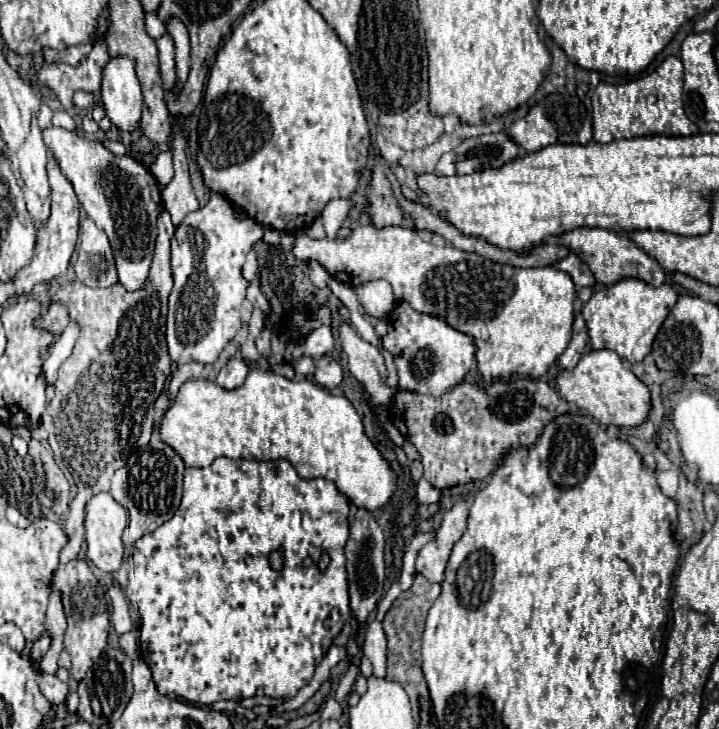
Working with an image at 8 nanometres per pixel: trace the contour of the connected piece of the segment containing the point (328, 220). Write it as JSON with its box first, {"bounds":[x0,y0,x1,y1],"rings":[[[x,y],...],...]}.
{"bounds":[320,198,350,238],"rings":[[[334,198],[332,202],[328,202],[320,214],[322,222],[324,222],[324,228],[326,228],[326,236],[328,238],[334,238],[342,226],[342,222],[348,218],[348,212],[350,212],[350,200],[346,198]]]}

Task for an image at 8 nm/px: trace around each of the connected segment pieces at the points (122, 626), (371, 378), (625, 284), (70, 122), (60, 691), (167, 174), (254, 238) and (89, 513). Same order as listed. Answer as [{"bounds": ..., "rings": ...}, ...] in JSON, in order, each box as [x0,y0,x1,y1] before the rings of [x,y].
[{"bounds":[108,584,134,636],"rings":[[[112,584],[112,586],[108,588],[108,594],[110,594],[110,598],[112,598],[112,616],[110,616],[110,620],[112,620],[112,626],[114,626],[116,634],[122,636],[122,634],[126,634],[126,632],[132,632],[132,630],[134,630],[134,624],[132,624],[132,620],[130,620],[128,600],[126,600],[122,588],[120,588],[118,584]]]},{"bounds":[338,324,396,406],"rings":[[[350,324],[338,326],[338,338],[342,342],[342,350],[348,354],[348,372],[366,388],[374,404],[388,406],[396,390],[384,384],[386,366],[378,348],[364,342]]]},{"bounds":[582,278,678,364],"rings":[[[624,278],[616,284],[602,286],[582,308],[582,316],[590,334],[588,346],[594,350],[614,350],[620,358],[626,358],[632,364],[642,362],[650,354],[652,342],[676,300],[678,292],[670,284],[650,286],[638,278]]]},{"bounds":[54,110,76,131],"rings":[[[58,110],[56,111],[56,122],[54,122],[55,126],[61,126],[69,131],[74,131],[76,129],[76,124],[71,115],[69,115],[66,111]]]},{"bounds":[40,674,68,706],"rings":[[[42,674],[40,690],[42,690],[42,694],[44,694],[54,706],[62,704],[62,702],[66,700],[66,696],[68,696],[68,684],[60,682],[60,680],[58,680],[56,676],[52,676],[52,674]]]},{"bounds":[150,150,172,184],"rings":[[[170,150],[160,152],[156,162],[150,166],[150,170],[160,184],[168,184],[172,180],[172,152]]]},{"bounds":[166,194,262,364],"rings":[[[212,194],[210,202],[190,212],[172,238],[174,288],[166,320],[166,342],[176,364],[214,364],[224,346],[242,326],[240,304],[246,298],[248,280],[242,276],[246,254],[262,240],[262,226],[252,218],[236,218],[230,202]]]},{"bounds":[86,492,128,572],"rings":[[[100,492],[96,496],[92,496],[88,500],[86,506],[86,544],[88,544],[88,558],[94,562],[96,568],[104,570],[104,572],[116,572],[122,564],[122,556],[124,556],[124,546],[122,546],[122,532],[126,528],[128,522],[128,514],[126,510],[108,494],[108,492]]]}]

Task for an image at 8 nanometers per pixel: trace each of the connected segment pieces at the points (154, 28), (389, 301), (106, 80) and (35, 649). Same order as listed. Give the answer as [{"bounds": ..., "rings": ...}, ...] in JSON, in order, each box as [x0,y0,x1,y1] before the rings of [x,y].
[{"bounds":[145,12,167,40],"rings":[[[154,12],[145,13],[145,30],[152,40],[158,40],[167,34],[165,24]]]},{"bounds":[356,280,396,318],"rings":[[[370,280],[356,288],[358,302],[364,306],[366,314],[372,318],[388,318],[388,314],[394,310],[396,300],[392,286],[386,280]]]},{"bounds":[102,56,142,132],"rings":[[[110,56],[102,68],[102,100],[106,116],[120,130],[130,132],[140,124],[142,90],[130,58]]]},{"bounds":[30,634,50,666],"rings":[[[42,634],[36,642],[32,642],[32,652],[30,652],[30,660],[34,662],[34,666],[38,666],[42,654],[50,648],[50,636],[48,634]]]}]

